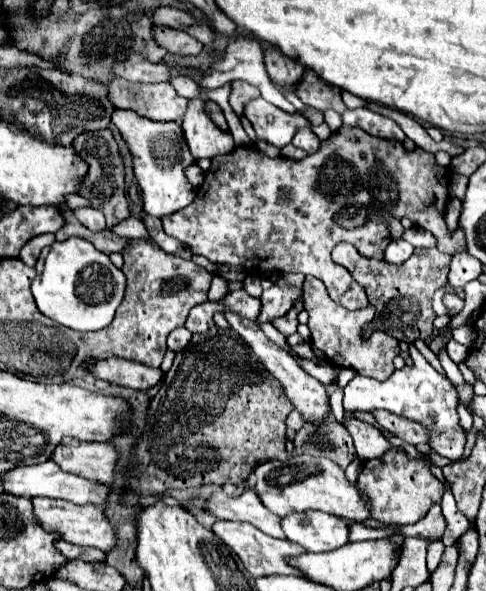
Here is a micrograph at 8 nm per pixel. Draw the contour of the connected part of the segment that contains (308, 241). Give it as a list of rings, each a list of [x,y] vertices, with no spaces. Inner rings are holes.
[[[340,126],[340,130],[336,130],[332,138],[328,138],[326,142],[322,142],[322,150],[318,150],[318,152],[314,152],[314,154],[302,158],[302,160],[290,160],[290,158],[282,158],[282,156],[278,156],[278,158],[268,158],[268,156],[260,154],[256,148],[236,148],[236,150],[232,150],[232,152],[228,152],[228,154],[222,154],[222,156],[212,158],[212,166],[210,166],[210,170],[206,172],[202,186],[196,190],[194,202],[188,204],[186,208],[178,210],[176,214],[164,218],[164,232],[170,234],[172,238],[176,238],[178,242],[186,244],[194,254],[202,254],[202,256],[206,256],[206,258],[208,258],[210,262],[214,262],[214,264],[232,266],[232,268],[242,268],[244,274],[248,274],[248,276],[258,276],[258,278],[262,278],[262,276],[268,276],[268,274],[272,274],[272,272],[274,272],[274,274],[276,274],[276,272],[280,272],[280,274],[284,274],[284,272],[302,272],[302,274],[316,276],[318,280],[322,280],[322,282],[326,284],[328,294],[330,294],[330,298],[332,298],[336,304],[340,304],[340,306],[344,306],[344,308],[348,308],[348,310],[360,310],[360,308],[368,306],[364,286],[360,286],[360,284],[352,278],[350,270],[346,270],[344,266],[336,264],[336,262],[330,258],[330,254],[332,254],[332,250],[334,250],[336,244],[348,242],[348,244],[356,246],[356,250],[358,250],[364,258],[384,260],[384,250],[386,250],[386,246],[392,242],[392,236],[390,236],[390,230],[388,230],[388,222],[390,222],[392,218],[398,218],[398,220],[410,218],[416,226],[420,226],[420,228],[424,228],[424,230],[430,230],[430,232],[438,238],[438,250],[440,250],[440,252],[452,254],[452,256],[454,256],[454,254],[468,252],[468,248],[466,248],[466,238],[464,238],[464,230],[458,226],[454,232],[450,232],[448,226],[446,226],[446,220],[444,220],[446,204],[448,204],[448,198],[450,198],[450,172],[452,172],[452,170],[450,170],[448,166],[440,166],[440,164],[436,162],[434,154],[428,154],[428,152],[424,152],[422,148],[414,148],[412,152],[408,152],[408,150],[402,146],[402,142],[398,142],[398,140],[384,140],[384,138],[370,136],[370,134],[366,134],[364,130],[360,130],[360,128]],[[348,198],[368,198],[368,202],[348,202]]]

